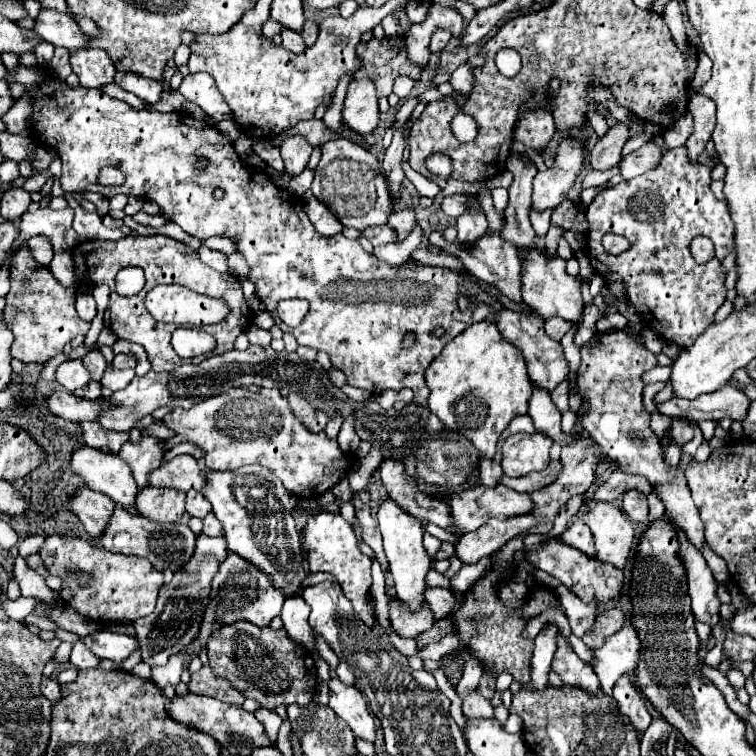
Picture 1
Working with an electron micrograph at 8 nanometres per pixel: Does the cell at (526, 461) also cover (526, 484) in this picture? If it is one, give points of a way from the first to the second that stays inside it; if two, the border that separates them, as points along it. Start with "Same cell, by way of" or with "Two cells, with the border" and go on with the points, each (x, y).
Two cells, with the border (504, 474), (508, 475), (509, 477), (523, 477), (523, 475), (528, 475), (532, 472), (543, 471), (543, 469), (546, 469), (548, 467), (550, 460)

